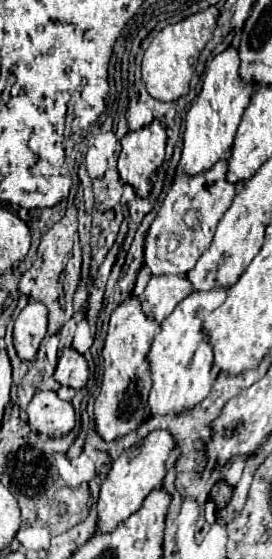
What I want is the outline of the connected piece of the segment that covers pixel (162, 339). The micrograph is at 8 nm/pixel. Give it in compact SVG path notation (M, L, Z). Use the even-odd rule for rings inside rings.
M226 289L210 293L190 293L162 323L160 333L154 337L146 357L152 375L152 391L148 397L150 417L156 415L182 415L194 409L212 389L212 349L202 331L202 315L212 313L226 299Z

